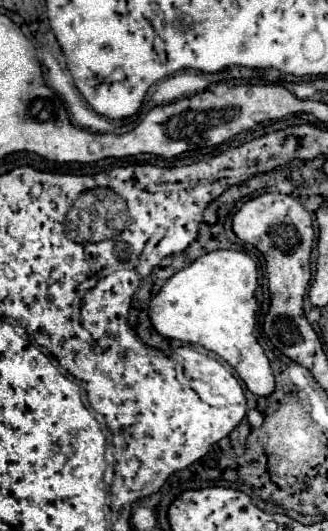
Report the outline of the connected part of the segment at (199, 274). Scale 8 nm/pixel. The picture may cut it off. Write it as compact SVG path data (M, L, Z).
M211 251L197 261L193 261L189 267L177 271L165 285L163 289L151 299L149 305L149 317L153 327L157 329L159 335L167 339L179 339L185 343L201 345L219 357L223 357L245 381L247 389L255 395L271 395L275 389L275 377L269 367L269 359L263 353L263 347L259 345L257 337L253 335L255 331L255 313L257 313L257 299L255 299L255 289L257 289L257 265L253 259L241 251Z

